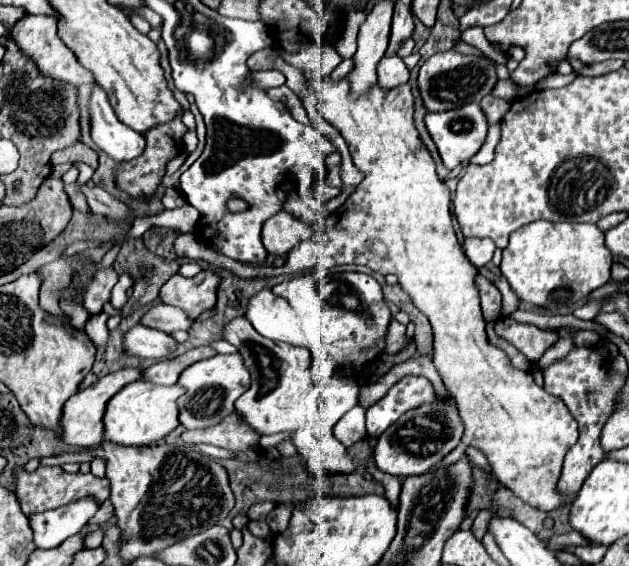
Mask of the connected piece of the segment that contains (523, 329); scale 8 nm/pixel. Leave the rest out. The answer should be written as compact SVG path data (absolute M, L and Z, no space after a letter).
M502 316L496 322L496 334L514 344L528 360L538 362L550 344L556 342L556 332L542 332L532 324L520 324L510 316Z

